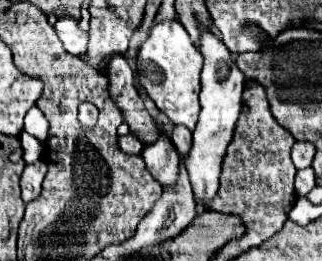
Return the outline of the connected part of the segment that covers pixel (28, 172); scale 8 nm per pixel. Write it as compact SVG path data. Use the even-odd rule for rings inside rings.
M39 159L33 165L25 167L25 171L21 175L21 193L23 193L25 203L29 203L35 197L39 197L45 173L47 173L47 163L43 159Z

